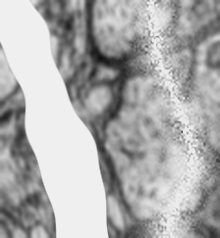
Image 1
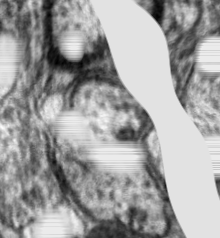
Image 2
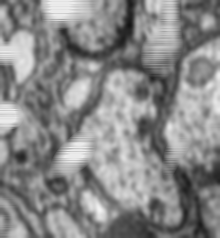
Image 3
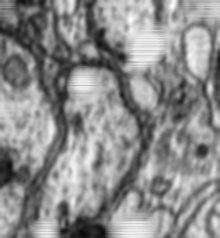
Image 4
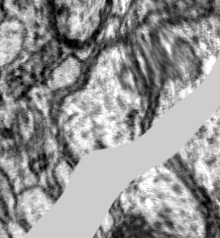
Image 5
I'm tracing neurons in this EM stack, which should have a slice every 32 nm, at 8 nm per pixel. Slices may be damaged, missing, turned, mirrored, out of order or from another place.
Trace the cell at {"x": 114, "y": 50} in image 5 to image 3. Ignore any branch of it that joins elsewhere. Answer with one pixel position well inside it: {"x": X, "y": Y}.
{"x": 116, "y": 139}

